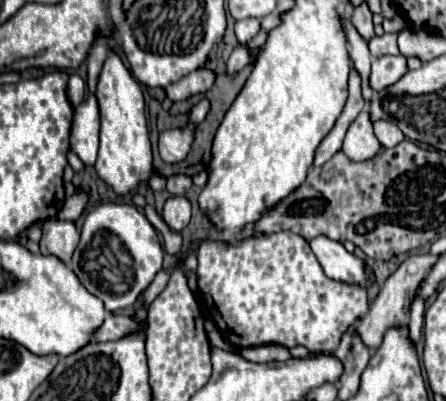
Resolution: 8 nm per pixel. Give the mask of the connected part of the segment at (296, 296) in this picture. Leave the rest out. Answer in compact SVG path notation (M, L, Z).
M293 232L259 234L239 244L225 240L211 240L197 250L197 284L205 298L211 318L219 332L235 348L281 344L281 346L305 346L309 350L333 352L339 346L341 334L367 312L367 292L359 284L335 282L325 276L321 264L309 248L309 242Z

